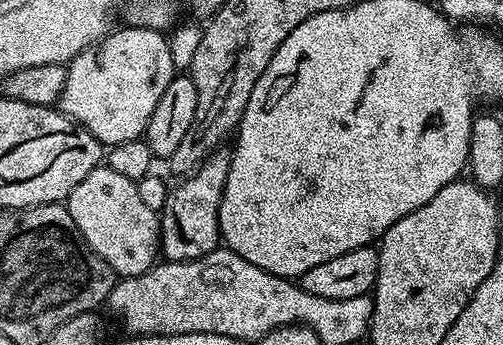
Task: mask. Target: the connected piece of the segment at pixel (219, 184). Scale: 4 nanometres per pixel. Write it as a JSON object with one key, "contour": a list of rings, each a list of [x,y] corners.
{"contour":[[[221,149],[208,157],[197,171],[185,175],[177,187],[169,190],[164,207],[158,212],[160,217],[160,255],[167,262],[190,262],[221,246],[220,202],[226,189],[226,177],[230,169],[231,154]]]}

